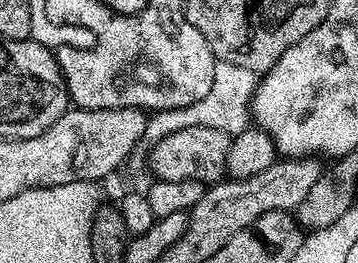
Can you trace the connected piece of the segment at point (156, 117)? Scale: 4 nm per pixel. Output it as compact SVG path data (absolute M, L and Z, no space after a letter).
M216 61L213 72L213 85L209 87L203 100L197 100L192 106L182 106L173 110L154 111L147 119L147 127L143 133L148 143L155 143L173 132L181 132L181 128L221 128L221 132L232 136L248 129L252 121L251 97L255 95L257 75L249 68L237 67L233 63Z

